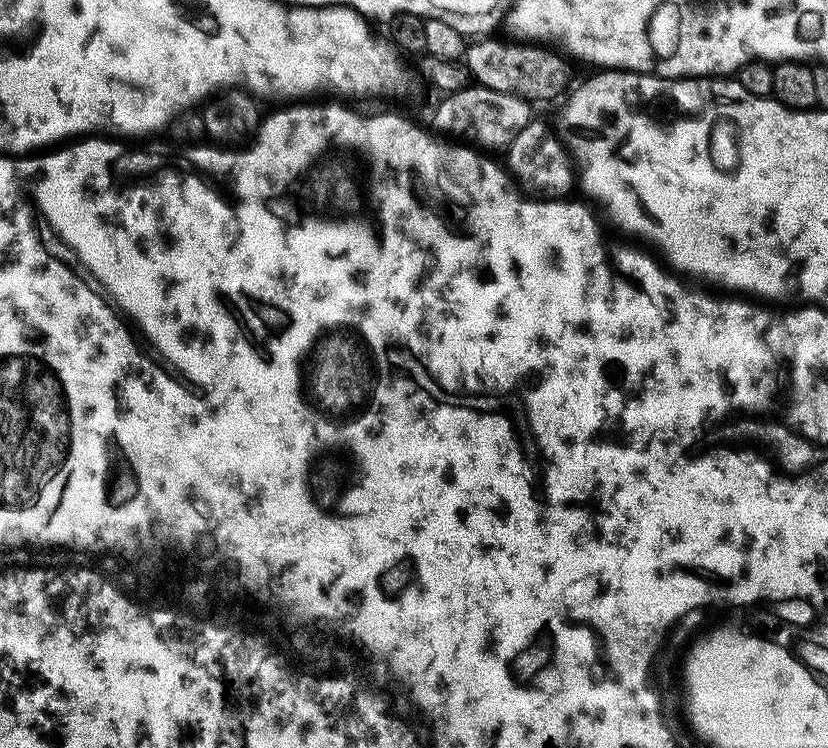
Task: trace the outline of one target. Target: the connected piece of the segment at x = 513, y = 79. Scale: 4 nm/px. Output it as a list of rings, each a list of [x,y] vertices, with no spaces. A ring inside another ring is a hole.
[[[480,40],[477,44],[469,43],[462,57],[467,75],[471,79],[473,76],[476,79],[473,81],[481,88],[498,90],[502,94],[514,94],[529,102],[556,99],[559,101],[570,88],[567,66],[554,53],[547,52],[544,49],[547,47],[537,46],[532,42],[516,43],[520,44],[503,44],[500,40]]]

